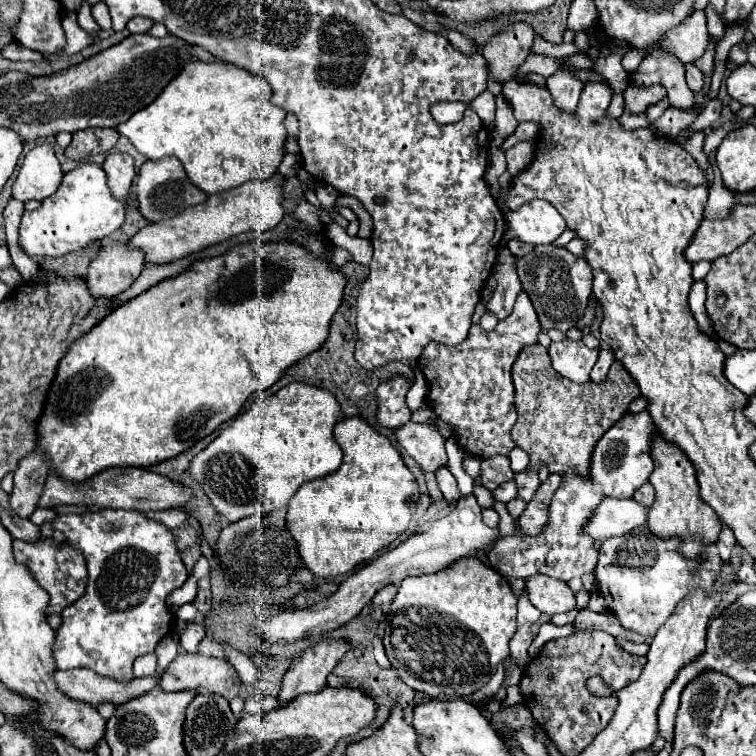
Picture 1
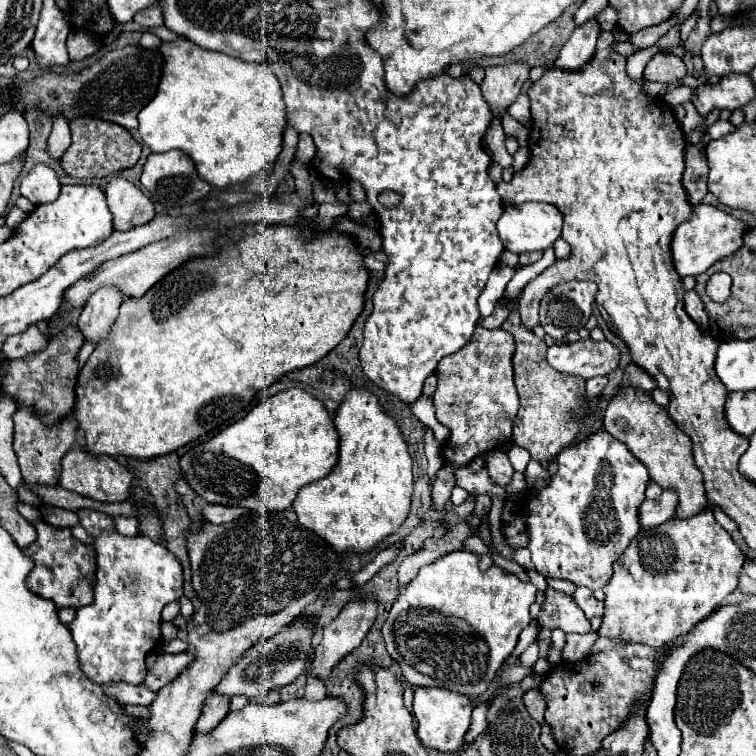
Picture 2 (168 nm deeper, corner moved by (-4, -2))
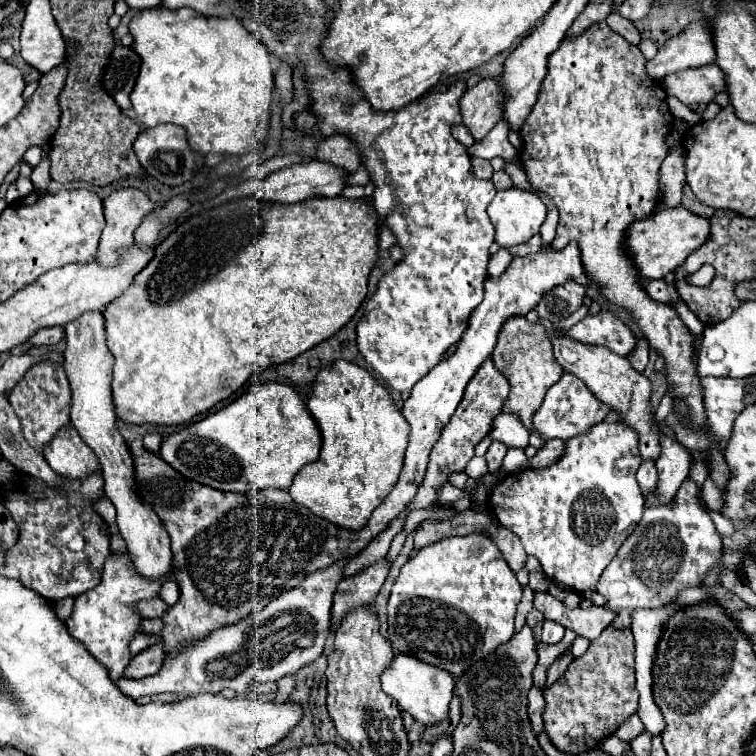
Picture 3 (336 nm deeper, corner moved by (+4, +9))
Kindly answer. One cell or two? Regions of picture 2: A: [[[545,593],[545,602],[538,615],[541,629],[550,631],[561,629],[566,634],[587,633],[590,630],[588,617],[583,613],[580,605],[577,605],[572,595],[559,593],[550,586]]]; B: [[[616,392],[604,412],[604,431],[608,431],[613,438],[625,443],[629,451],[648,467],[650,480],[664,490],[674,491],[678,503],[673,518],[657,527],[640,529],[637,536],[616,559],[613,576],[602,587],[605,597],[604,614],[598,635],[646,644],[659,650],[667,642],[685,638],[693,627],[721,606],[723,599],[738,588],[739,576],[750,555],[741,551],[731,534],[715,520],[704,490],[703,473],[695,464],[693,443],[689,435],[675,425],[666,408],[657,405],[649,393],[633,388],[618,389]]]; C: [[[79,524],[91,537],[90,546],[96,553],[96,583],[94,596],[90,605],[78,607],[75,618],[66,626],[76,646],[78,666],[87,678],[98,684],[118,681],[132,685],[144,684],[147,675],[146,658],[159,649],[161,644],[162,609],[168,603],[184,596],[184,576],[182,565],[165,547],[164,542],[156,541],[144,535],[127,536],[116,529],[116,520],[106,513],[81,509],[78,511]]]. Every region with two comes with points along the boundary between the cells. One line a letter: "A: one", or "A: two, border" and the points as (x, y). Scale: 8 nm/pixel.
A: one
B: two, border (710, 507), (688, 518), (673, 518)
C: one

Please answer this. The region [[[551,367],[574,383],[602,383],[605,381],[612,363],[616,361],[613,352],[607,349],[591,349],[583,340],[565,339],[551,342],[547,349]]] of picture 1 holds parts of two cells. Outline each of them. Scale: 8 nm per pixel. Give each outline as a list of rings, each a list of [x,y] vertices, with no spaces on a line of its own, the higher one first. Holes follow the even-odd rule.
[[[566,338],[557,343],[551,342],[547,353],[551,359],[551,367],[561,377],[574,383],[586,383],[590,381],[590,371],[597,361],[600,350],[587,347],[583,340],[571,341]]]
[[[600,349],[597,361],[590,371],[590,381],[592,381],[592,383],[602,383],[605,381],[611,365],[615,361],[616,359],[611,350]]]

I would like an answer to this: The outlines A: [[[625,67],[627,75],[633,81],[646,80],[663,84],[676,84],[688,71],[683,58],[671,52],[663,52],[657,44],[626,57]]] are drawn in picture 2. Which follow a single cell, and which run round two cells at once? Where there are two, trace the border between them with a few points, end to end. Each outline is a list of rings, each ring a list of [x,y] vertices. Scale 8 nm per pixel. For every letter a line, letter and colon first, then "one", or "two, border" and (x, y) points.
A: two, border (662, 51), (657, 52), (645, 64), (642, 71), (643, 79)

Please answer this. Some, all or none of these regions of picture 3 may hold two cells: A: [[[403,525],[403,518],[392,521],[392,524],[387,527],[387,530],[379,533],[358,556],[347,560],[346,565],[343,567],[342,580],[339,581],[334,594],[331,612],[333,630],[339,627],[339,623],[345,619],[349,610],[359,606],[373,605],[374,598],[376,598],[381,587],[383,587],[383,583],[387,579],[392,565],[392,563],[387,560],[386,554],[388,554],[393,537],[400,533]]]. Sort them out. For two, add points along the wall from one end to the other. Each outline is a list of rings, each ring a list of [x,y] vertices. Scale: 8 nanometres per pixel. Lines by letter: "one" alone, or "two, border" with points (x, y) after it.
A: two, border (386, 557), (377, 559), (352, 575), (342, 577)

